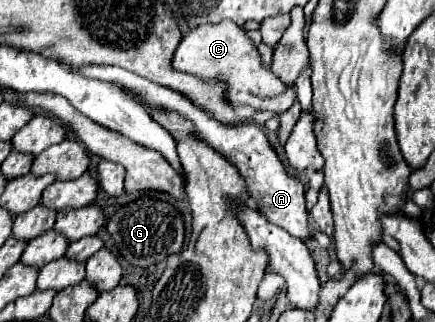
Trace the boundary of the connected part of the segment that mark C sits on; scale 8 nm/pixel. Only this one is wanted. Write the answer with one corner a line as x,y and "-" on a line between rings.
222,20
218,24
200,24
186,34
174,52
172,64
178,72
198,76
206,82
226,84
226,100
238,104
250,104
256,110
270,110
274,114
286,112
296,102
294,88
282,84
270,68
260,64
260,56
252,40
246,36
244,28
236,26
232,20

